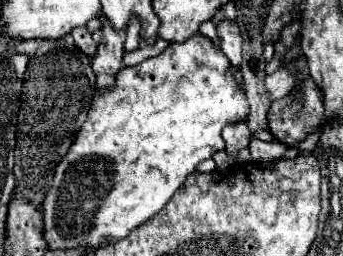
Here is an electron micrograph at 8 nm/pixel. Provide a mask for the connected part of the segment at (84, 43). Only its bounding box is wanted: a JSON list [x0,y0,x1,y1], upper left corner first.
[72,26,96,56]

